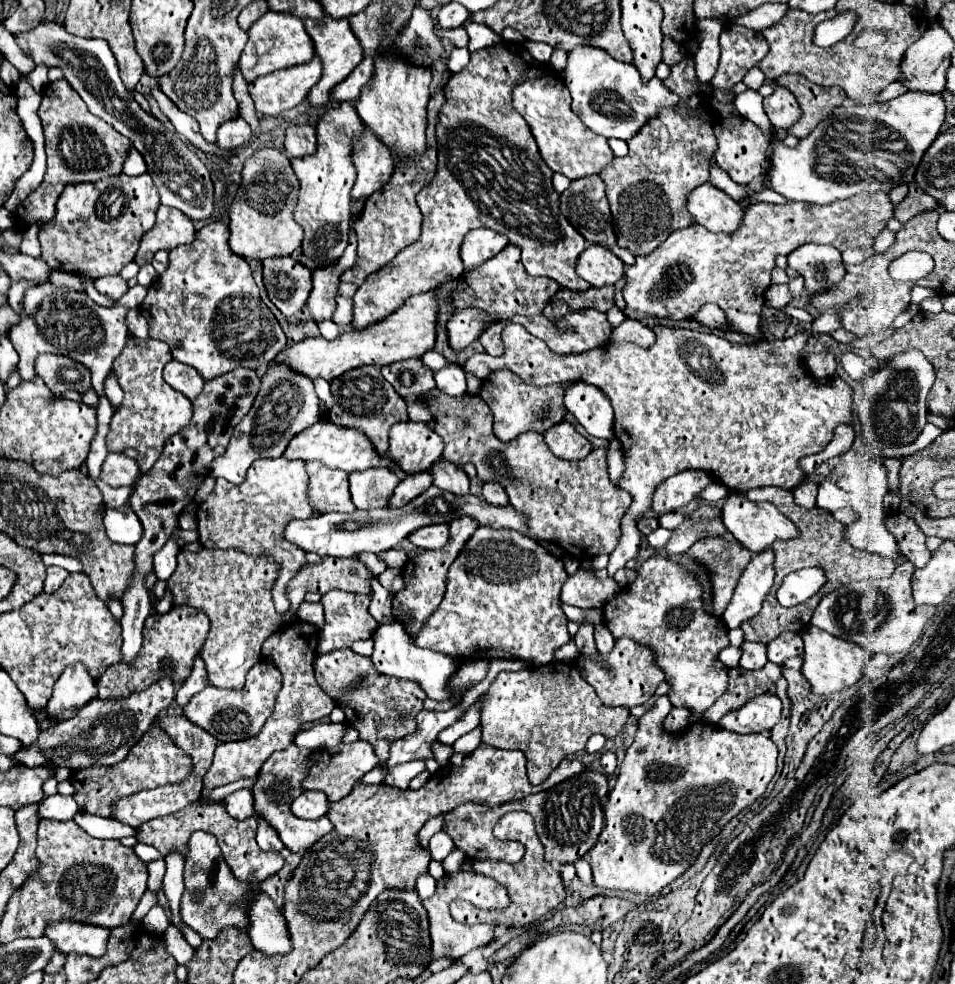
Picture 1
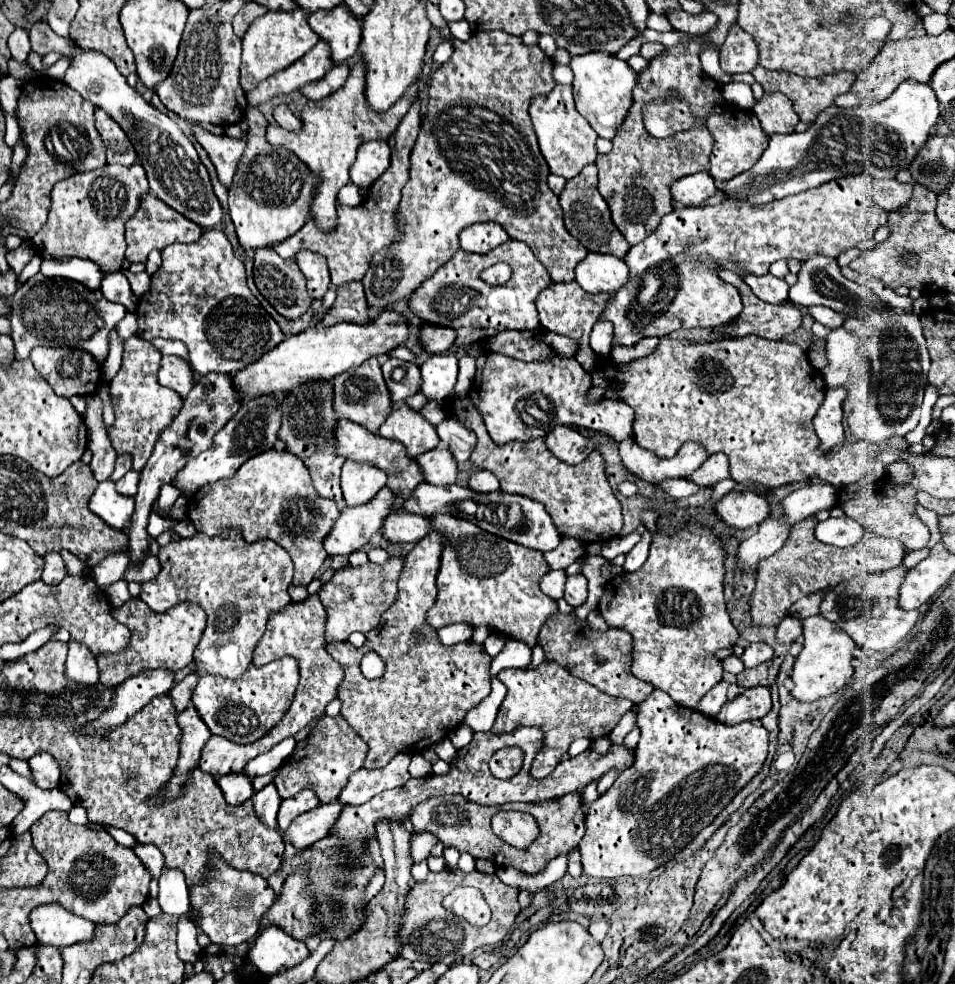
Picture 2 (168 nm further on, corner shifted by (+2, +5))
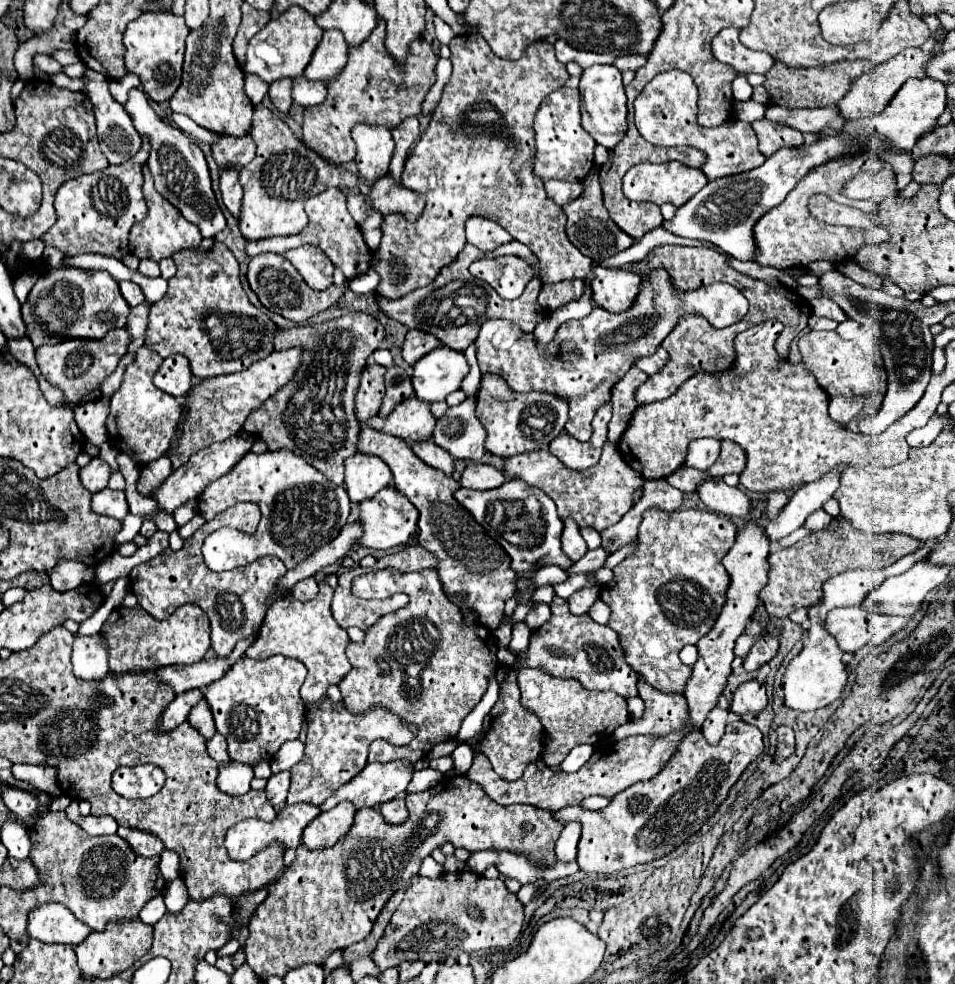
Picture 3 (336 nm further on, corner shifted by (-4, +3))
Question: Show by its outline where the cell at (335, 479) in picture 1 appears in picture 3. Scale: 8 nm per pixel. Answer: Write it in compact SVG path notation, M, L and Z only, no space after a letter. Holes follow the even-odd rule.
M350 311L338 319L320 325L302 325L278 329L274 349L304 347L304 359L290 385L270 397L260 409L250 413L244 429L266 441L270 451L290 449L306 463L326 475L328 481L344 485L344 461L356 453L360 425L354 417L354 393L360 373L368 357L382 345L384 327L366 311ZM334 409L344 411L344 421L334 415Z

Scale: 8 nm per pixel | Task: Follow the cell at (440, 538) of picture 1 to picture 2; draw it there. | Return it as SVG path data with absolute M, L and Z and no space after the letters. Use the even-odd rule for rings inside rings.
M396 503L384 519L382 537L390 543L418 543L424 535L430 533L430 521L422 515L408 513Z

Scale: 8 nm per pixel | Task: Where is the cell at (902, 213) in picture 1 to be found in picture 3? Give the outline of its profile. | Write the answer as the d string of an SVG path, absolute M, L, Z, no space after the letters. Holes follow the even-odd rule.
M888 167L880 169L878 173L858 175L846 183L844 193L850 199L868 199L868 201L874 201L876 205L880 205L884 199L898 195L896 175Z

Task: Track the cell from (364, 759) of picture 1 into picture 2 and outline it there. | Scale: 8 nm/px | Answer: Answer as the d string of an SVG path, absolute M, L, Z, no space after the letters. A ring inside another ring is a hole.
M322 715L312 727L306 739L306 747L296 749L292 757L278 769L274 785L278 787L282 799L288 799L302 789L312 789L316 791L320 803L332 803L338 799L348 777L362 767L366 753L368 753L366 741L342 717Z

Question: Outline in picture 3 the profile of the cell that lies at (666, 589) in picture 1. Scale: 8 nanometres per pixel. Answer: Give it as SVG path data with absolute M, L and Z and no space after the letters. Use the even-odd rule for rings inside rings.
M646 509L640 523L640 545L634 555L618 563L610 585L600 587L600 599L612 609L608 625L620 635L620 645L630 667L654 689L662 693L684 693L690 679L690 665L684 665L678 657L680 649L688 643L696 645L712 627L720 615L726 599L728 573L722 559L736 541L736 525L716 513L698 509L678 509L666 513L664 509Z

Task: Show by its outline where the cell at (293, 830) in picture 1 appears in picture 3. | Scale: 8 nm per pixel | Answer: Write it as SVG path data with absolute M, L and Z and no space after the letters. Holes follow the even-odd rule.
M348 801L338 803L334 809L321 812L310 825L306 825L302 833L302 843L308 849L320 849L320 847L332 847L334 841L338 841L354 823L356 807Z

